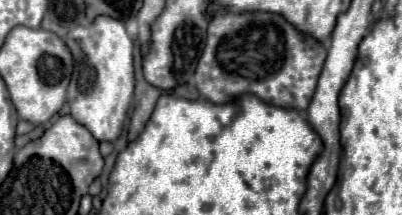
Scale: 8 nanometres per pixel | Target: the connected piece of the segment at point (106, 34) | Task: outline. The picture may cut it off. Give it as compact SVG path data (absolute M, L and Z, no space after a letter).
M97 17L89 27L75 27L67 33L67 47L73 53L73 75L67 91L71 117L89 129L97 141L115 141L121 135L127 109L133 99L133 41L125 25L111 17Z

